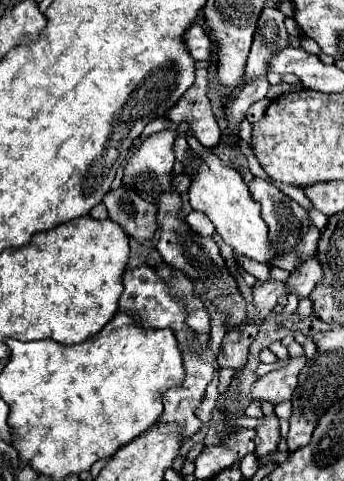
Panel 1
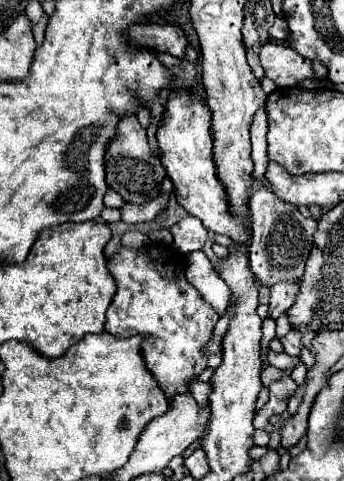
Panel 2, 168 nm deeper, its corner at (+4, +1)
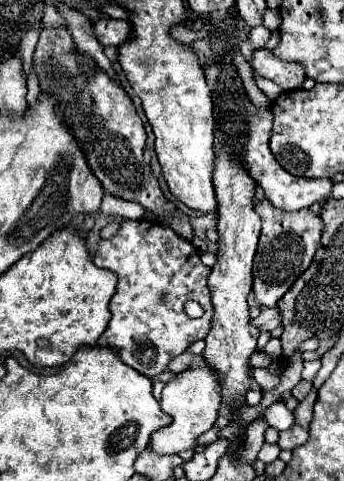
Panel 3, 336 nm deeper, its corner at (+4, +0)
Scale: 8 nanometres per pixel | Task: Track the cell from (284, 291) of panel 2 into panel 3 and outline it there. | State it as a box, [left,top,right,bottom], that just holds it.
[251,307,281,331]

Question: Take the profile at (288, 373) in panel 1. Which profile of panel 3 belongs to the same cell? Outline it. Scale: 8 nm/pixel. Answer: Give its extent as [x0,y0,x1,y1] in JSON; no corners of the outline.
[243,417,269,463]

